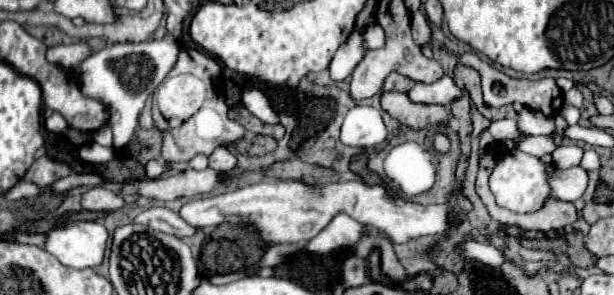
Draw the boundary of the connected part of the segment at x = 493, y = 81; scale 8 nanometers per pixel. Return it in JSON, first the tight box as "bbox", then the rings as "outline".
{"bbox":[460,52,562,116],"outline":[[[466,52],[464,56],[460,56],[460,62],[474,68],[480,76],[482,76],[482,94],[484,94],[484,104],[490,106],[490,108],[498,108],[498,106],[504,106],[504,104],[512,104],[512,102],[520,102],[524,104],[526,108],[532,108],[532,110],[542,110],[546,116],[554,116],[562,110],[562,92],[560,88],[556,86],[556,82],[552,78],[542,78],[542,80],[516,80],[516,78],[510,78],[506,76],[504,72],[496,70],[494,66],[490,66],[488,62],[480,60],[476,54],[472,52]]]}

